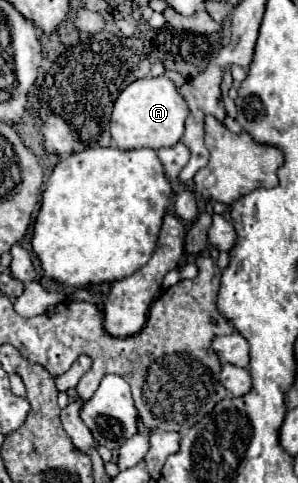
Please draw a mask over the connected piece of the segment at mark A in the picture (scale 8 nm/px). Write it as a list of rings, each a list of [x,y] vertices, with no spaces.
[[[144,77],[130,83],[116,99],[110,117],[112,143],[118,149],[162,149],[180,141],[186,121],[186,101],[178,97],[178,87],[166,77]]]

